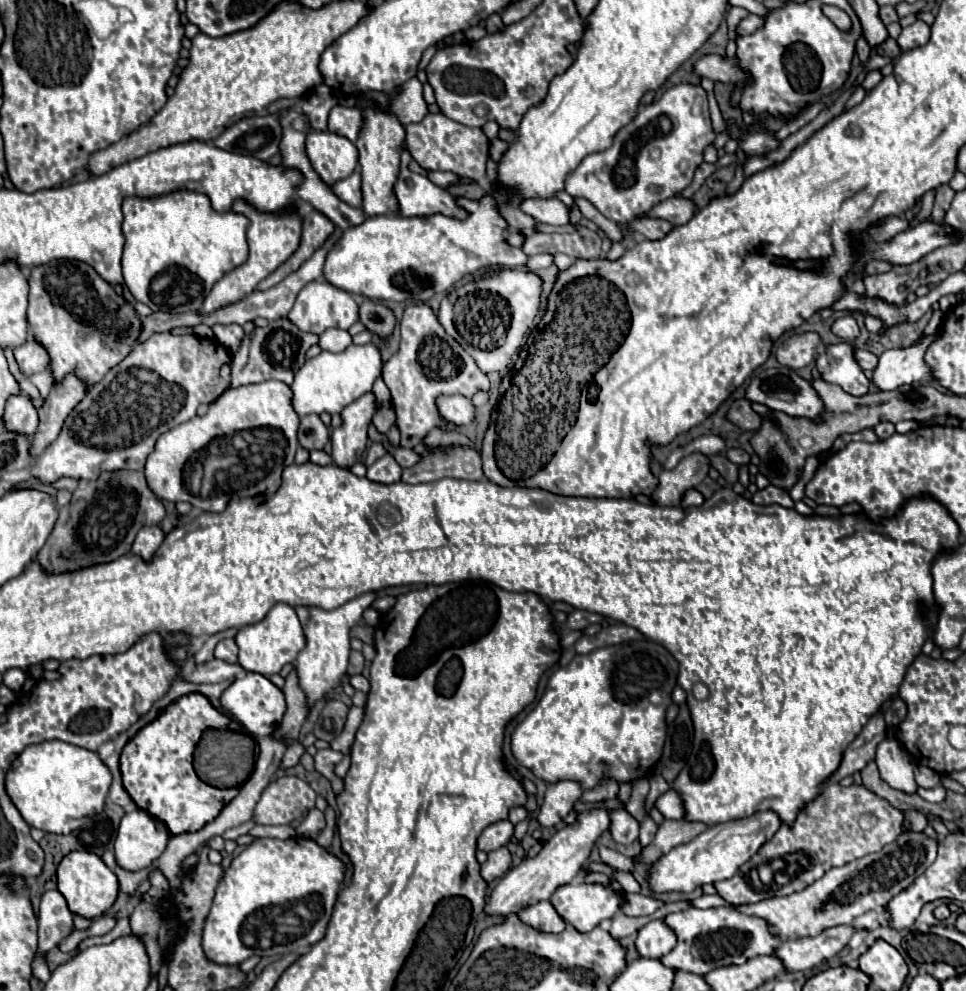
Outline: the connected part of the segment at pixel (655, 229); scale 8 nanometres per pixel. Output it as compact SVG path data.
M644 218L644 220L634 220L630 226L628 226L632 232L640 234L642 238L646 240L660 240L664 238L674 226L666 220L656 220L656 218Z

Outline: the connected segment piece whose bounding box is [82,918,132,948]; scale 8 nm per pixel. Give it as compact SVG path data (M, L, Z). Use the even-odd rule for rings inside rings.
M120 918L120 920L116 922L116 926L114 926L112 932L108 932L106 936L88 938L88 940L82 942L82 946L86 948L86 946L92 946L92 944L110 944L110 942L114 942L114 940L118 940L118 938L122 938L122 936L130 936L130 934L132 934L132 930L130 930L130 918Z

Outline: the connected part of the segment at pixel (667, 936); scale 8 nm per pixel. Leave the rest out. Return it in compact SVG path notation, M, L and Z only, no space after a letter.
M652 920L650 924L638 930L636 950L640 958L660 958L666 952L670 952L674 944L676 944L674 932L670 932L670 928L662 924L662 920Z

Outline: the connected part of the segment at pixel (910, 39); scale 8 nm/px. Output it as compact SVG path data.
M916 20L912 26L904 28L902 34L898 36L898 44L904 52L918 48L918 46L924 46L928 40L930 40L930 26L924 24L922 20Z

